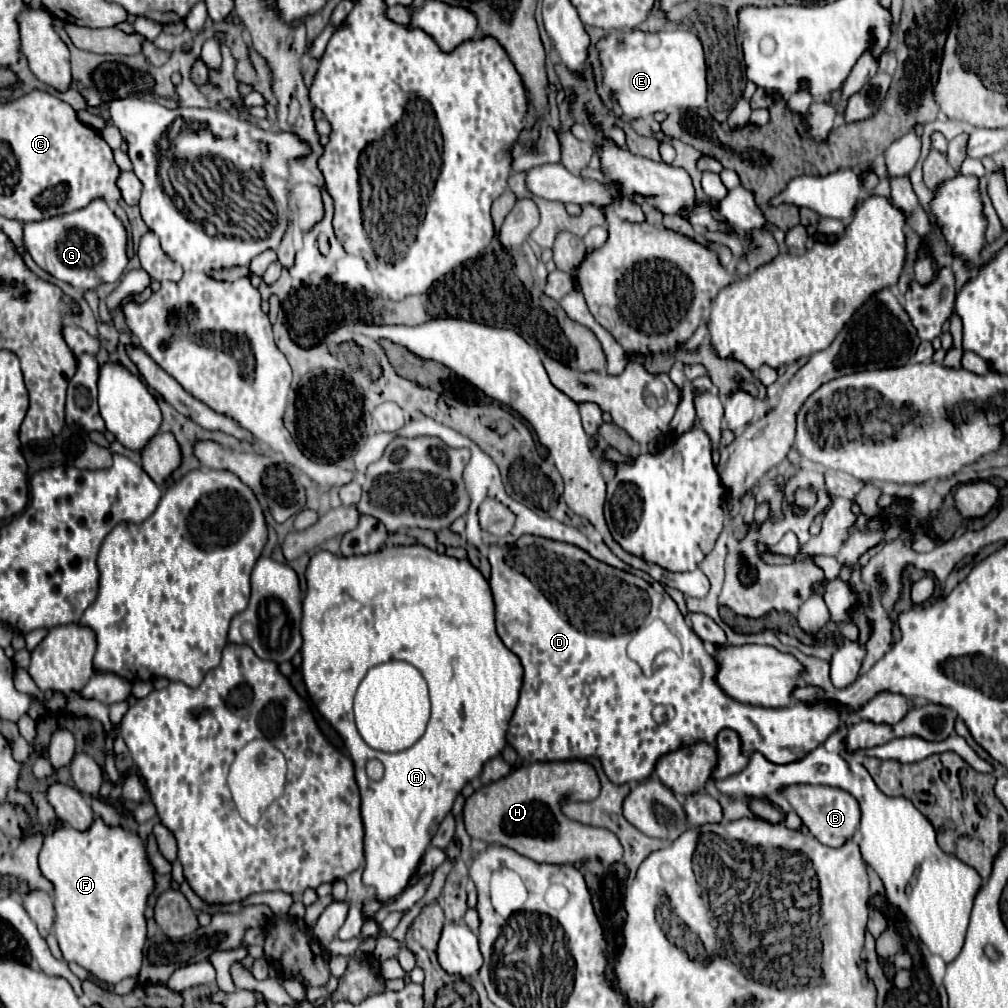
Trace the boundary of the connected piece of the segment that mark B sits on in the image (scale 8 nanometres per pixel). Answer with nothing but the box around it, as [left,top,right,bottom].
[782,785,860,847]

